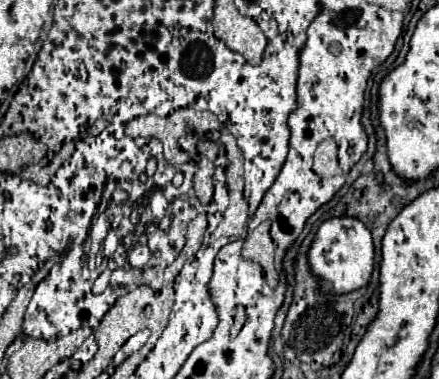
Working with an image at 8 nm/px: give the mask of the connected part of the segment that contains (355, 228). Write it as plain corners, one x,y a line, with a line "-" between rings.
333,218
323,222
309,250
309,266
321,280
323,292
345,294
367,286
373,272
371,232
359,220
351,218

